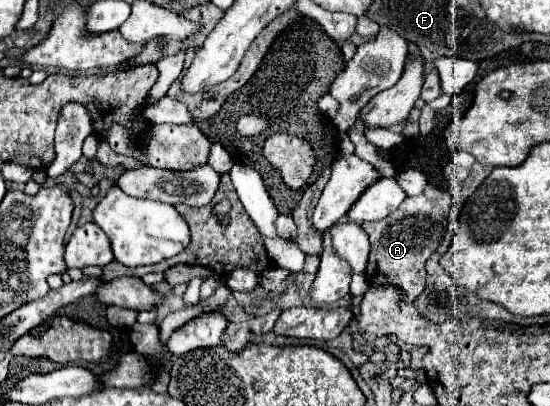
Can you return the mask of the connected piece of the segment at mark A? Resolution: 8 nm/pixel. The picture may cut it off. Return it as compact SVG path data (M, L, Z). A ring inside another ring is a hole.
M427 185L417 197L407 197L397 211L381 221L363 223L361 227L369 233L371 255L367 263L369 283L397 285L405 293L405 301L413 301L425 289L425 263L437 251L449 223L453 207L453 195L447 189ZM385 275L385 277L377 277Z

